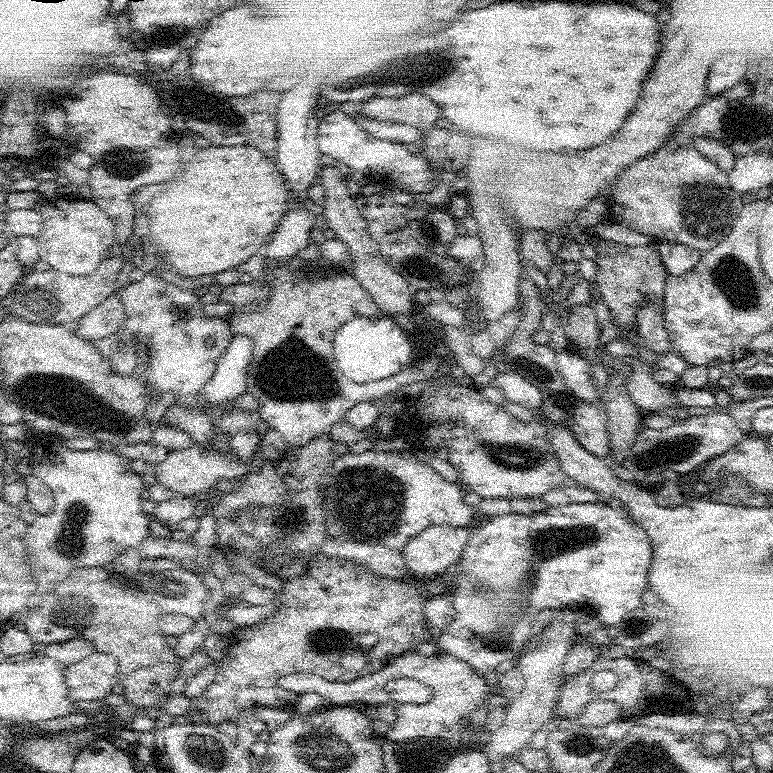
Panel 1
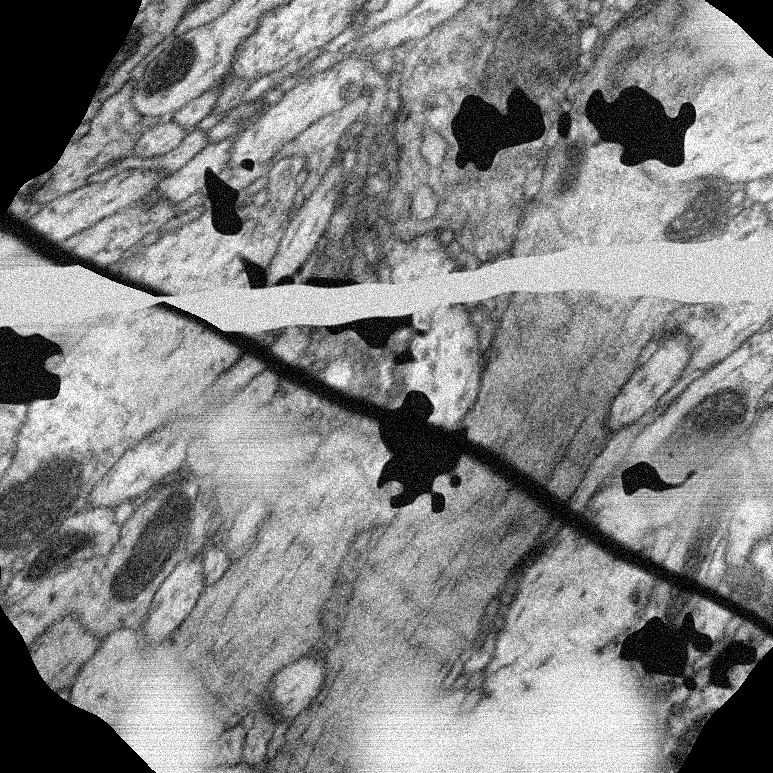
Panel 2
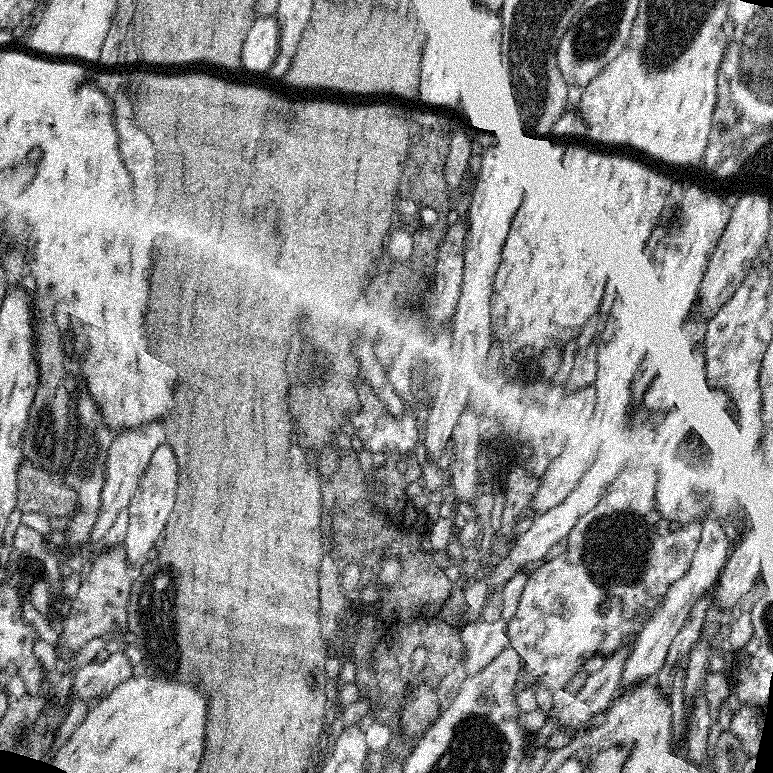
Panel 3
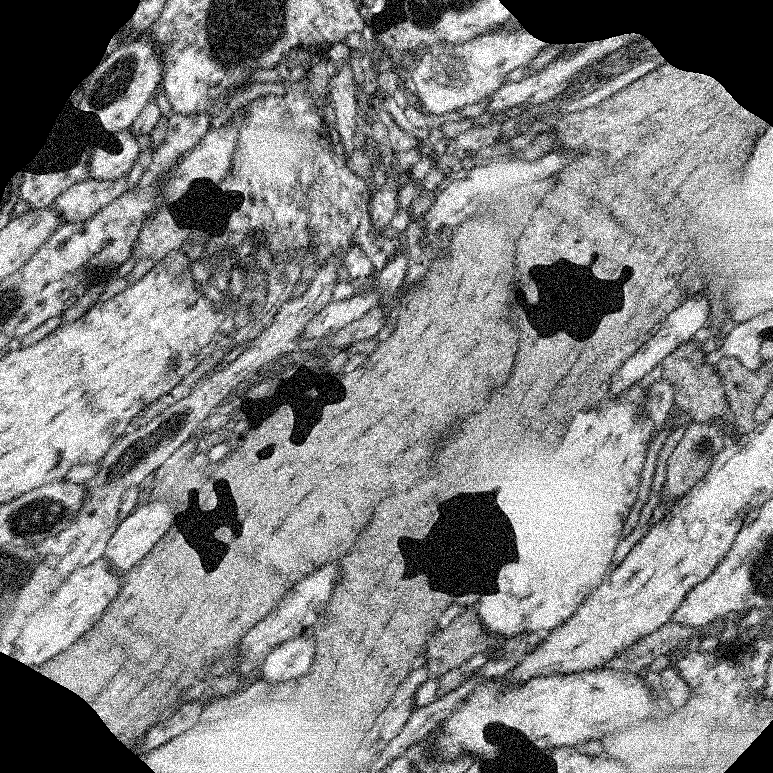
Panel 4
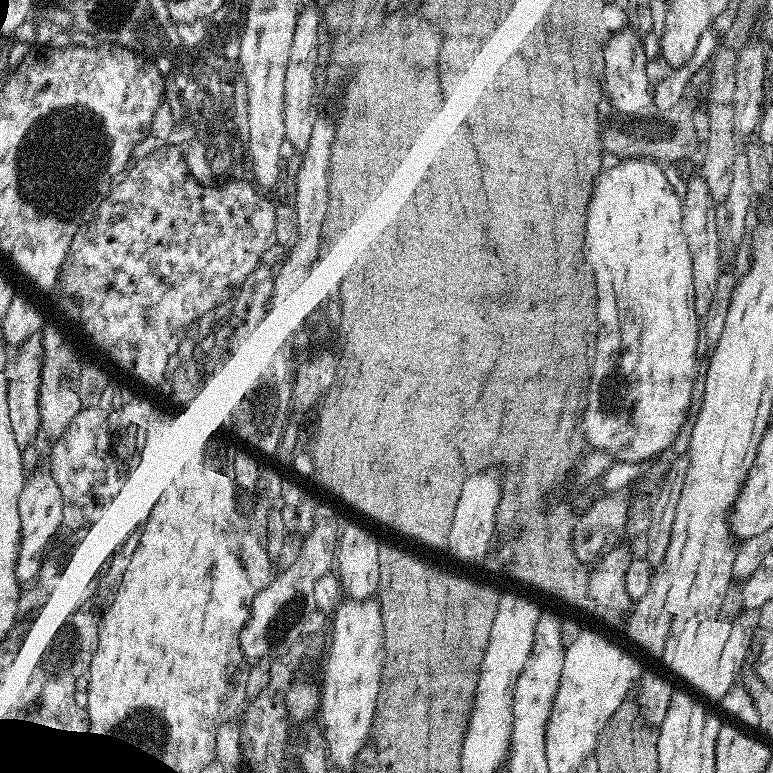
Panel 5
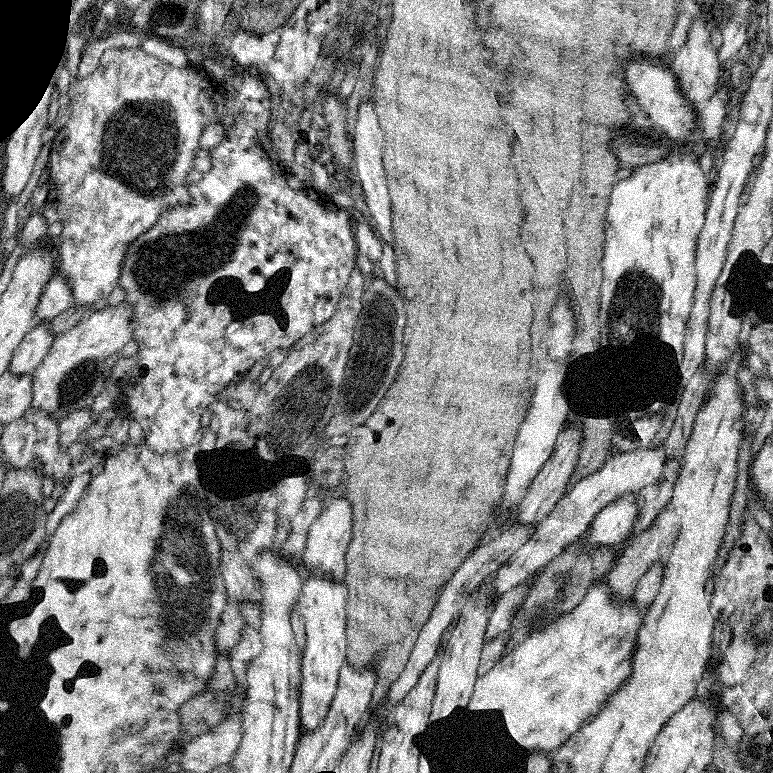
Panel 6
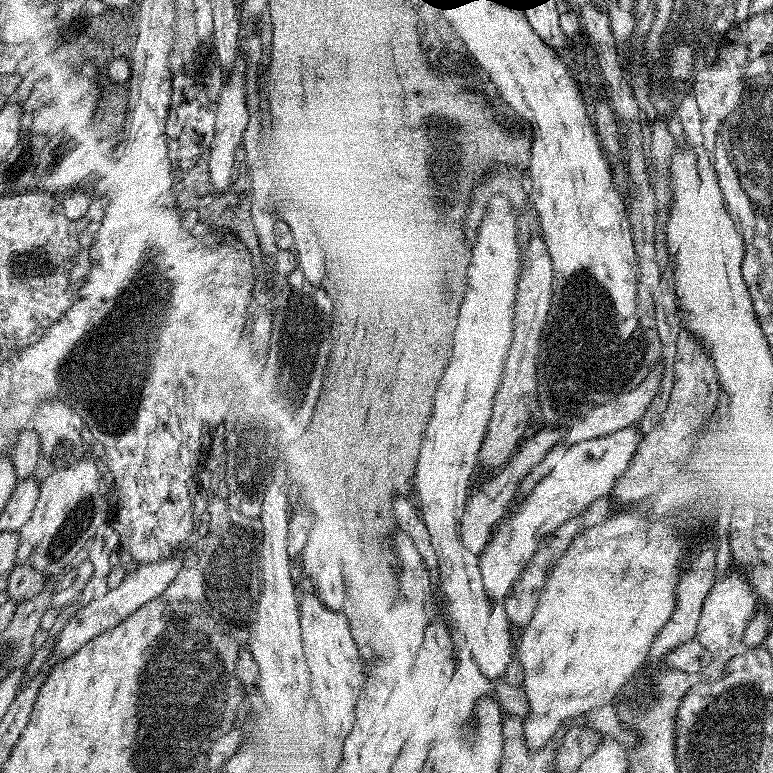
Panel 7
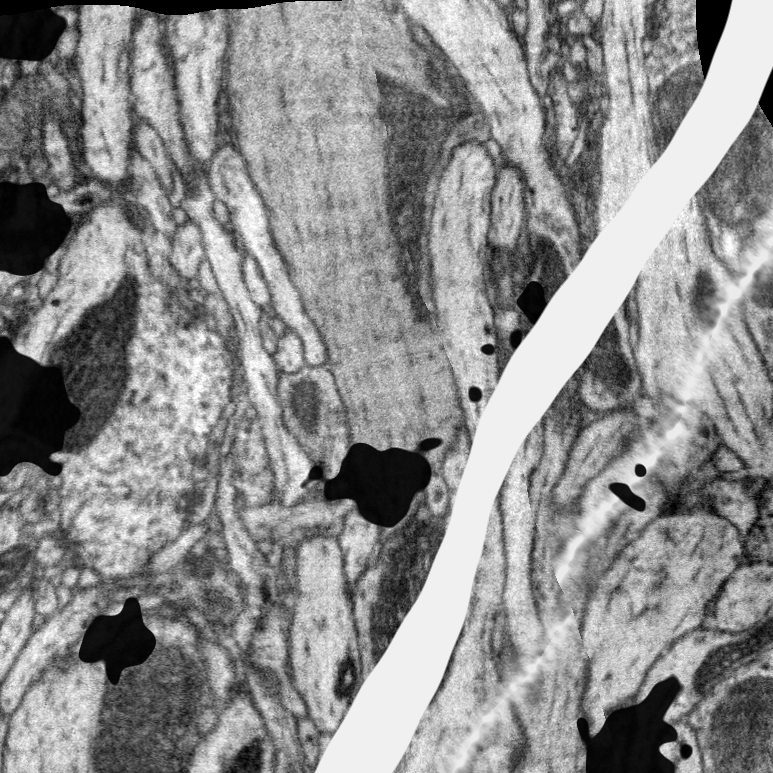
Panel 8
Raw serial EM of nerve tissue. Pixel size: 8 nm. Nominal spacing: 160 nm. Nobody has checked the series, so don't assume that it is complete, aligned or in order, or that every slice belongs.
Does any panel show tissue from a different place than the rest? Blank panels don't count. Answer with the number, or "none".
1

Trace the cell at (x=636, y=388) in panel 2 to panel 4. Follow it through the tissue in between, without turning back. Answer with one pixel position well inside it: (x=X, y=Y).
(x=678, y=327)

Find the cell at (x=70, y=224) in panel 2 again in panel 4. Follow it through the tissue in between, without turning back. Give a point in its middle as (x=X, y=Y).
(x=7, y=253)

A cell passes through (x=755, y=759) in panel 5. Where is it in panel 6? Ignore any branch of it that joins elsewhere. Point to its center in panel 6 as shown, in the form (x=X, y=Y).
(x=687, y=746)

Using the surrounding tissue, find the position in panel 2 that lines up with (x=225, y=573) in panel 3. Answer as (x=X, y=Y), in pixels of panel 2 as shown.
(x=636, y=213)

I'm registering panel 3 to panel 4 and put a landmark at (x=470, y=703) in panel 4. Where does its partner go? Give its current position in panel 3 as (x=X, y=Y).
(x=64, y=83)

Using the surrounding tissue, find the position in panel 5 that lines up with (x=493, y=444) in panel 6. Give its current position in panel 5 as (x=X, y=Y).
(x=437, y=437)

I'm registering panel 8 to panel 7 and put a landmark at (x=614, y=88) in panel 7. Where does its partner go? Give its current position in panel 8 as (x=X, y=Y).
(x=572, y=74)

